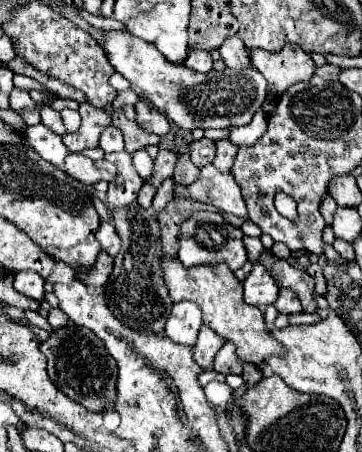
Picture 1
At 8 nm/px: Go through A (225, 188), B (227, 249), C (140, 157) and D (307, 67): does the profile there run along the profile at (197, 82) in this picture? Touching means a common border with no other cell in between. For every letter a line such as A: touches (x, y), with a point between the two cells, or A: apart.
A: apart
B: apart
C: apart
D: touches (263, 76)

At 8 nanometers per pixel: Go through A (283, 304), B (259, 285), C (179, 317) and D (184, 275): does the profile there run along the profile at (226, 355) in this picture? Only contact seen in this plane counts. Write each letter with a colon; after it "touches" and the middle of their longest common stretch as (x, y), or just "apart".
A: apart
B: apart
C: apart
D: touches (235, 349)

